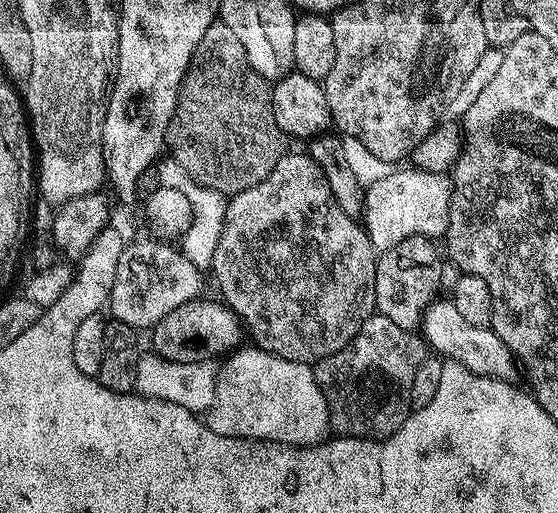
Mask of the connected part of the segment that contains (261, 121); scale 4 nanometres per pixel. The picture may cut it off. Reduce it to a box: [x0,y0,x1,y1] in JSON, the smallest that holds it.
[167,19,287,195]

